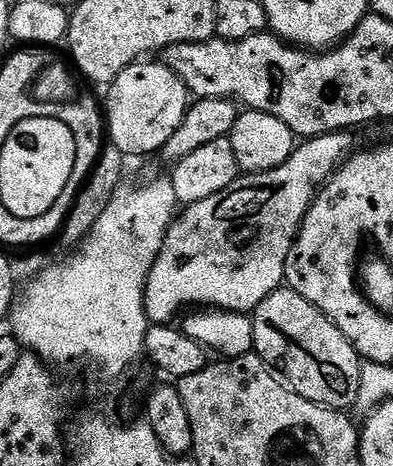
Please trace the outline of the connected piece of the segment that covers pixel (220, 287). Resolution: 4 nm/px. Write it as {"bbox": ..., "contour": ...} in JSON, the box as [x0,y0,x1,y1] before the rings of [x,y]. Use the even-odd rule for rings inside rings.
{"bbox":[143,130,356,323],"contour":[[[338,130],[300,141],[285,164],[259,174],[244,173],[233,184],[229,184],[229,188],[217,192],[217,196],[209,196],[209,200],[201,200],[186,207],[168,228],[163,246],[147,273],[143,307],[147,310],[148,323],[170,323],[179,306],[251,312],[272,292],[280,289],[285,282],[285,260],[289,256],[289,248],[293,248],[295,238],[299,235],[303,217],[315,203],[315,195],[351,157],[356,149],[355,136],[354,133]]]}

